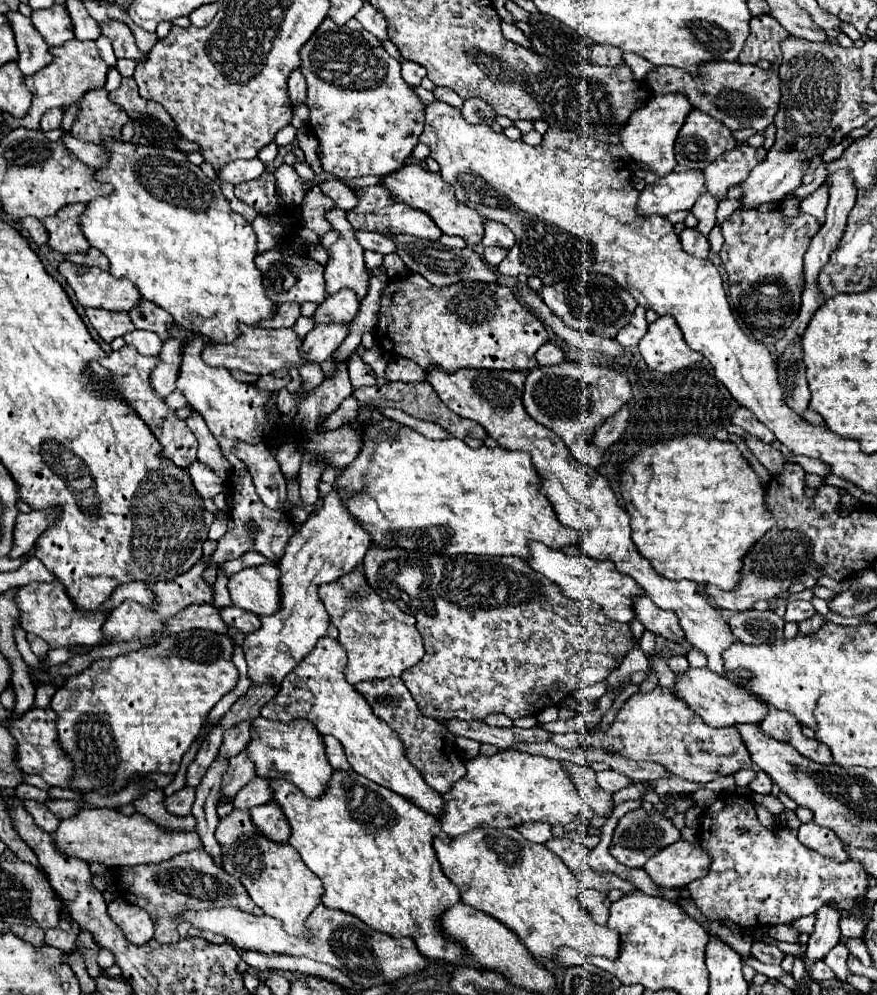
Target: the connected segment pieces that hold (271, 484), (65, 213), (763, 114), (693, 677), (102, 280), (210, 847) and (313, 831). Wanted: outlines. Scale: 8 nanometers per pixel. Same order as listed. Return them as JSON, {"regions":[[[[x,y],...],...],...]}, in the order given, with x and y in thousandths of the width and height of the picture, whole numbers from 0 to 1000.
{"regions":[[[[273,443],[270,447],[270,459],[282,465],[282,471],[288,479],[288,485],[293,489],[295,502],[307,512],[325,512],[327,504],[327,485],[318,471],[318,465],[309,459],[304,447],[282,447]]],[[[86,204],[72,208],[63,218],[49,220],[56,232],[56,246],[65,254],[97,254],[104,246],[90,230],[90,218],[95,216],[97,204]]],[[[831,61],[804,63],[797,69],[797,75],[770,67],[749,67],[745,73],[738,75],[735,81],[749,95],[758,95],[758,93],[783,95],[790,108],[815,118],[836,132],[861,128],[861,120],[863,120],[863,132],[872,132],[884,120],[891,99],[891,83],[886,71],[881,69],[870,71],[863,65],[847,65]]],[[[786,670],[779,678],[770,680],[767,688],[770,701],[783,707],[786,713],[799,719],[799,723],[811,729],[811,731],[831,731],[831,729],[843,729],[843,727],[865,727],[872,723],[877,717],[877,707],[872,709],[849,692],[843,692],[838,686],[834,686],[829,680],[822,680],[806,670],[790,672]]],[[[72,262],[67,274],[76,280],[95,309],[113,309],[122,313],[149,313],[158,307],[161,294],[145,280],[131,280],[127,274],[111,268],[83,268]]],[[[247,761],[241,767],[229,789],[225,791],[225,803],[220,809],[220,821],[225,823],[222,835],[231,843],[234,855],[243,861],[243,865],[247,869],[252,869],[252,867],[250,867],[250,849],[245,845],[245,829],[250,825],[245,813],[252,803],[252,783],[254,783],[254,777],[259,775],[259,771],[261,771],[261,765],[257,761]]],[[[382,775],[373,797],[364,803],[348,801],[336,789],[324,783],[308,783],[308,789],[314,797],[314,807],[323,813],[332,829],[330,849],[341,855],[343,863],[366,883],[371,893],[368,910],[373,910],[373,914],[400,918],[425,936],[434,936],[446,942],[469,942],[478,958],[496,968],[521,968],[530,960],[530,952],[510,944],[501,930],[501,922],[512,914],[512,910],[526,906],[526,897],[523,891],[505,879],[498,865],[494,843],[510,839],[496,821],[487,819],[457,799],[418,785],[405,775]]]]}

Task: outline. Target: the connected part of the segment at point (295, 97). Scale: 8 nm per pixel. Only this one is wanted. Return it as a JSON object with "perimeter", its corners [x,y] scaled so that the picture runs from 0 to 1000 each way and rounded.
{"perimeter":[[[336,69],[330,75],[330,97],[332,97],[334,106],[348,102],[348,81],[345,81],[345,75],[341,69]]]}

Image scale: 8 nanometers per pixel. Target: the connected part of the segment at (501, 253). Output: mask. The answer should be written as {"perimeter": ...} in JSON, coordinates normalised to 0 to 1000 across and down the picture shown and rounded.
{"perimeter":[[[553,248],[551,252],[551,260],[560,266],[560,268],[567,268],[576,258],[578,258],[578,250],[569,250],[569,248]]]}

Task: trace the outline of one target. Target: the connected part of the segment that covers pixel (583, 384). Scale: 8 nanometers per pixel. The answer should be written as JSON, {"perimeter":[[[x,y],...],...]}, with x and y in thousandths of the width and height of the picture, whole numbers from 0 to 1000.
{"perimeter":[[[637,365],[637,367],[624,367],[624,369],[610,369],[601,375],[601,383],[599,383],[599,393],[596,393],[596,407],[599,413],[617,427],[621,427],[624,431],[628,431],[637,441],[642,441],[642,445],[647,447],[647,451],[651,453],[651,457],[674,469],[674,471],[683,471],[688,465],[688,451],[678,449],[674,439],[678,435],[678,429],[688,427],[688,423],[692,419],[697,419],[701,413],[706,413],[715,403],[719,401],[719,387],[717,383],[697,371],[690,369],[678,369],[678,367],[665,367],[665,365]]]}

